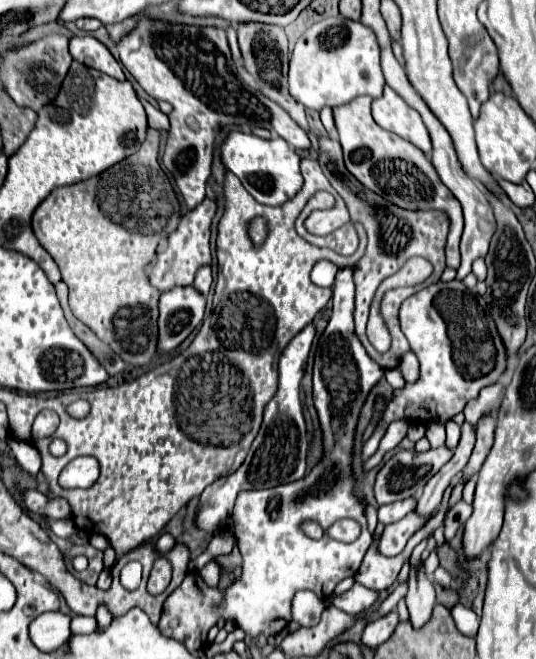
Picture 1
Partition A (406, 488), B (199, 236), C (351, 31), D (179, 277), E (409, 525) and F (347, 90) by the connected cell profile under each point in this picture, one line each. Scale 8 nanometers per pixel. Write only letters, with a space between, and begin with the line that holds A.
A
B D
C F
E

